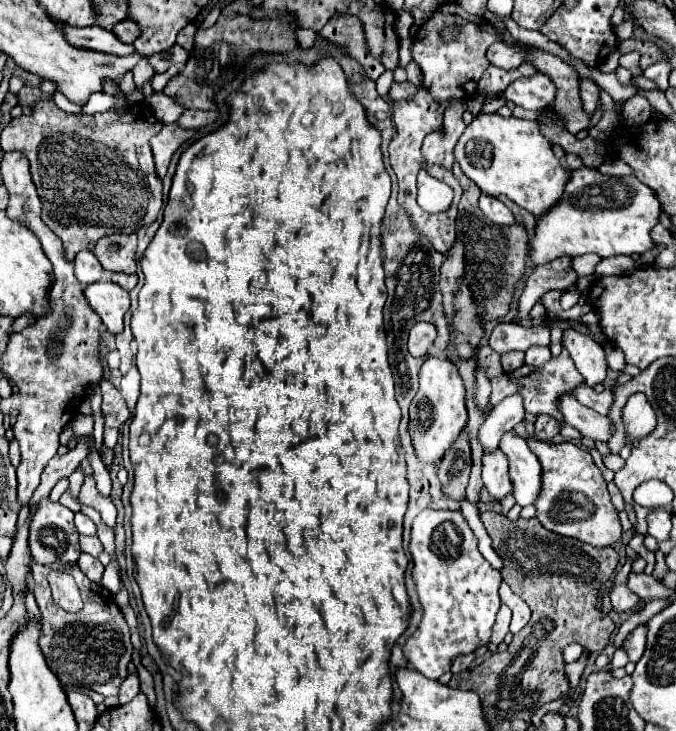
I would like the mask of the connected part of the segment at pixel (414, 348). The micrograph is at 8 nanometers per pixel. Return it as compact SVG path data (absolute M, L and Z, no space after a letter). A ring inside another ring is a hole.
M417 322L409 332L407 350L409 350L411 356L421 358L421 356L427 354L433 340L435 340L435 326L429 324L429 322Z

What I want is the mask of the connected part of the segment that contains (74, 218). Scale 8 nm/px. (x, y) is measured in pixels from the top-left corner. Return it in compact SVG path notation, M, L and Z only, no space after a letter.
M41 100L33 106L33 114L31 116L19 116L19 118L13 118L7 128L1 132L1 148L3 152L13 152L13 150L19 150L23 152L29 162L31 162L31 176L33 176L33 182L37 186L37 192L41 196L41 202L43 202L43 222L63 240L65 244L65 252L67 252L67 260L73 262L73 258L77 256L77 252L81 250L93 250L97 240L103 238L103 236L111 236L111 234L133 234L137 232L139 228L143 226L149 226L157 220L159 216L159 210L161 210L161 204L163 204L163 184L161 184L161 178L157 176L155 172L155 162L153 162L153 154L151 154L151 146L149 146L149 140L163 128L163 124L155 118L155 114L147 108L147 104L133 104L129 110L125 110L121 116L115 114L115 110L109 110L109 112L103 112L103 114L95 114L95 116L75 116L75 114L67 114L63 110L59 110L55 106L53 100Z

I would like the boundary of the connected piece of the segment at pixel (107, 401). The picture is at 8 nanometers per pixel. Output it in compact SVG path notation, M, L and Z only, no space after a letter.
M101 380L101 392L103 392L103 416L105 416L105 432L103 432L103 442L107 448L113 448L119 438L119 428L121 424L129 418L129 410L125 402L121 400L117 388L109 380Z

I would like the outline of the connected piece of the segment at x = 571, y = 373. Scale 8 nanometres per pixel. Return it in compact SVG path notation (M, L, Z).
M563 348L557 358L551 358L545 364L545 368L531 370L529 366L521 366L521 368L517 368L513 372L505 372L505 374L501 374L497 378L491 378L491 386L493 386L491 406L497 406L509 394L521 394L527 412L531 412L531 414L549 414L555 420L559 420L559 424L563 424L563 416L561 416L561 412L557 412L557 398L563 396L563 394L573 394L573 390L577 386L581 386L581 382L585 382L585 378L577 372L569 352Z

